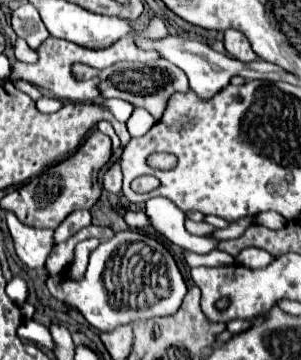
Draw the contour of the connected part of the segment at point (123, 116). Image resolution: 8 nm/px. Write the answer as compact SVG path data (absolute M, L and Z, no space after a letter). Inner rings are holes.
M97 100L95 104L107 108L107 110L109 110L117 120L121 120L121 122L127 122L127 118L129 118L131 104L127 104L127 102L121 102L121 100Z

